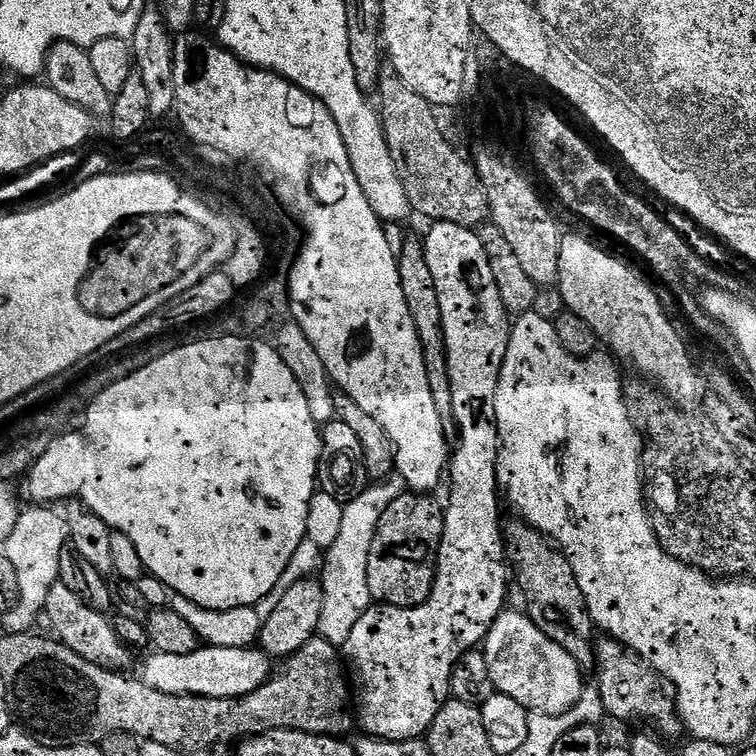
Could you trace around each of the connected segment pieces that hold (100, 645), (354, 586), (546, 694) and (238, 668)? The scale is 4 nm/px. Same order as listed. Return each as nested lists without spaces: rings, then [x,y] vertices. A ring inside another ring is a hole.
[[[58,582],[52,587],[46,598],[43,615],[48,616],[49,626],[56,631],[53,632],[55,639],[74,650],[74,654],[86,658],[86,662],[96,664],[100,668],[127,669],[124,667],[128,664],[130,649],[116,637],[113,621],[105,613],[86,606],[86,602],[82,602],[82,598],[78,598],[78,594],[70,590],[70,586]]]
[[[393,474],[387,480],[365,487],[360,496],[349,499],[344,507],[341,533],[338,534],[337,541],[326,550],[320,570],[323,610],[317,633],[336,647],[344,646],[355,623],[373,603],[366,578],[366,566],[369,565],[374,530],[377,529],[386,507],[403,496],[407,488],[405,480],[399,474]],[[358,507],[365,510],[358,510]]]
[[[505,610],[490,626],[488,636],[482,645],[482,653],[489,670],[490,682],[494,682],[497,692],[514,698],[529,713],[542,716],[561,716],[584,693],[585,673],[580,663],[558,642],[550,642],[538,626],[523,611]]]
[[[197,647],[190,654],[156,652],[144,664],[142,679],[146,686],[162,690],[162,694],[205,696],[206,698],[238,698],[258,690],[273,675],[273,661],[259,647],[210,648]]]

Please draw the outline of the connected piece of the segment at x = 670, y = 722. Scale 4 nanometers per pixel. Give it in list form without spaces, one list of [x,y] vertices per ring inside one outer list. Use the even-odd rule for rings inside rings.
[[[611,638],[600,639],[594,644],[594,686],[600,692],[605,713],[616,720],[637,720],[640,726],[651,726],[664,738],[683,733],[685,726],[680,720],[680,713],[676,711],[673,693],[666,687],[662,677],[637,652],[631,652],[625,644],[619,644]]]

